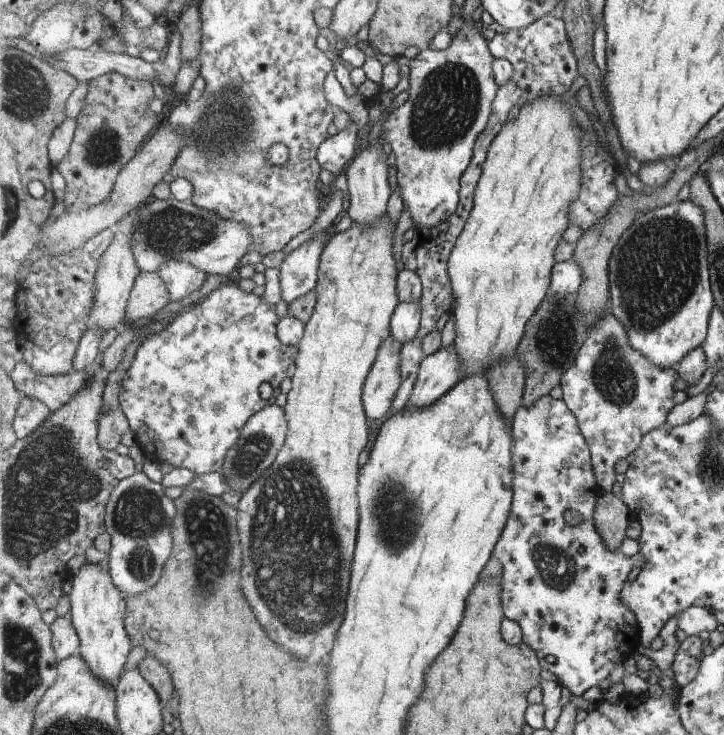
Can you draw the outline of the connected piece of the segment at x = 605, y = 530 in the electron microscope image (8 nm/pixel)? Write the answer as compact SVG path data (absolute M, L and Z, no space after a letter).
M601 493L595 512L595 526L609 551L619 551L625 538L629 538L627 535L631 522L629 514L633 514L629 511L621 497L612 493Z

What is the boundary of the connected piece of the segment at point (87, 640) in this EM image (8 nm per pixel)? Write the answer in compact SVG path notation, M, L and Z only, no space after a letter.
M102 563L85 564L73 575L69 616L81 638L80 654L93 670L93 674L99 680L105 680L105 684L109 686L113 686L117 676L123 672L133 648L125 620L127 599L113 582L109 570L102 569Z

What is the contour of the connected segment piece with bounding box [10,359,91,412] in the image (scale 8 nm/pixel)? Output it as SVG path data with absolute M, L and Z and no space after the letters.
M22 359L10 377L25 397L36 398L55 412L71 402L89 384L91 376L88 370L75 370L68 375L41 375Z

